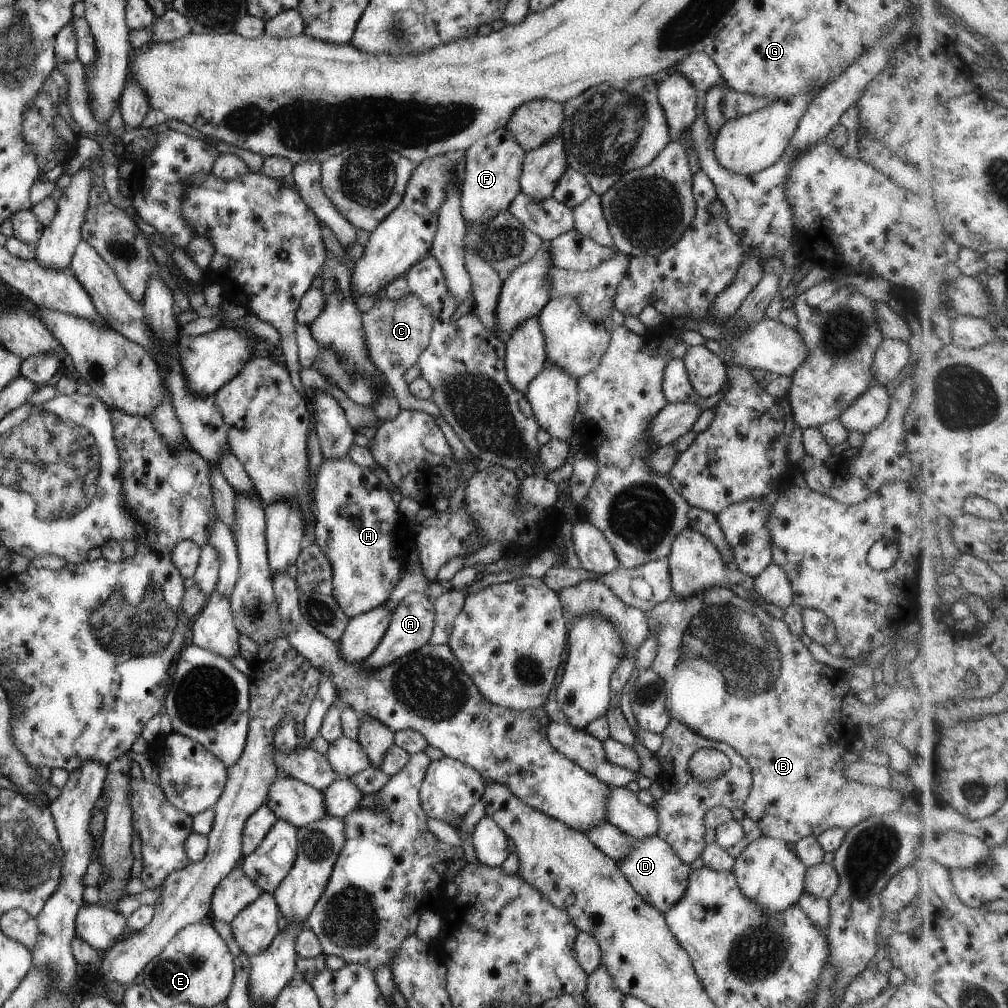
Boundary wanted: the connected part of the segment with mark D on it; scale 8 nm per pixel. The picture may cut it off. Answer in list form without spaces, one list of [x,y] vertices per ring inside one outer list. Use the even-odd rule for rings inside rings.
[[[656,835],[634,840],[631,851],[616,861],[617,869],[641,899],[664,914],[684,894],[690,868]]]

